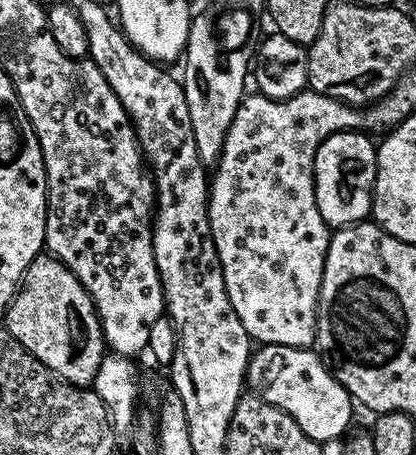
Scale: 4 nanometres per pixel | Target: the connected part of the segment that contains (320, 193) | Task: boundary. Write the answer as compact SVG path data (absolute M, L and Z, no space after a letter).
M339 131L324 138L315 154L315 200L318 211L331 230L365 222L372 211L373 181L376 180L376 148L369 134Z

